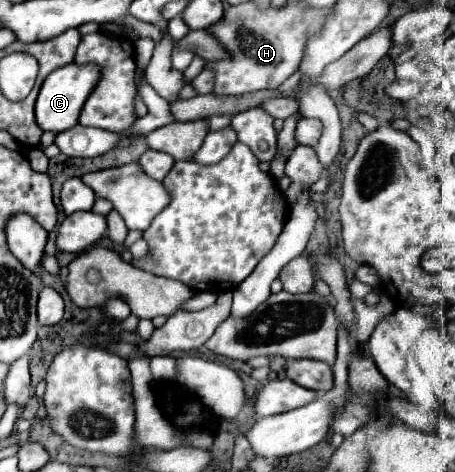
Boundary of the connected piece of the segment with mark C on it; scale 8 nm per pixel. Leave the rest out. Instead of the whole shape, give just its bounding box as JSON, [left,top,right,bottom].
[36,63,100,133]

